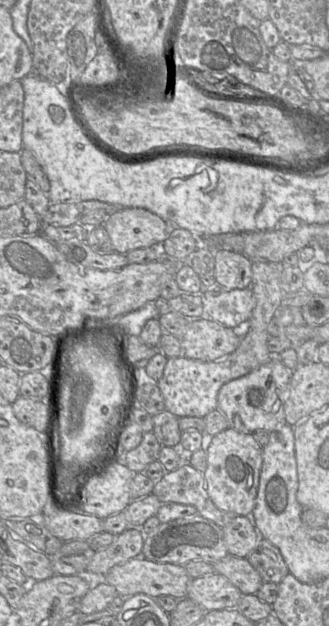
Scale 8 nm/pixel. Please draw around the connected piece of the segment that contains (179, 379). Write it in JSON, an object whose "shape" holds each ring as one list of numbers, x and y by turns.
{"shape":[[252,261,250,288,255,297,255,306,248,320,248,331,241,337,239,345,233,352,214,361,190,359,183,355,167,359,163,374,157,381,167,411,178,418,204,418,217,408,217,395,222,385,250,373,272,359,268,339,273,316,285,296,281,289,282,270,281,262]]}

